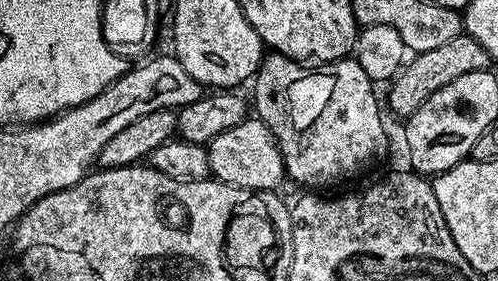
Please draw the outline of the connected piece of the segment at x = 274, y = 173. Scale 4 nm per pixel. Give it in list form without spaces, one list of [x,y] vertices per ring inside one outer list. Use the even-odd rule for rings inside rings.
[[[248,119],[229,131],[221,131],[221,135],[217,135],[217,139],[207,145],[207,154],[211,164],[211,177],[216,181],[224,181],[226,185],[275,191],[285,181],[279,145],[275,142],[271,129],[261,120]]]

